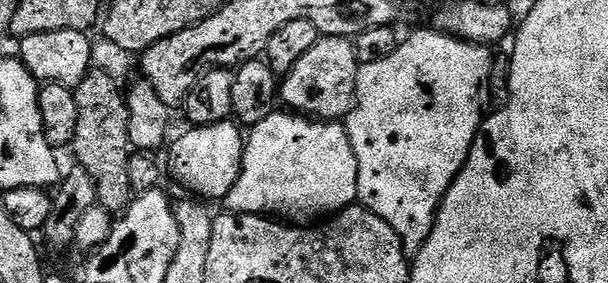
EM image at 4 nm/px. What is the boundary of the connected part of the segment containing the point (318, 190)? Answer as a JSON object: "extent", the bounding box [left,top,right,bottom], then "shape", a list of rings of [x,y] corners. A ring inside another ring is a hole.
{"extent":[225,109,358,225],"shape":[[[277,109],[250,128],[243,145],[241,173],[237,185],[229,189],[225,206],[237,215],[266,215],[311,225],[338,215],[358,198],[357,157],[346,126]]]}

